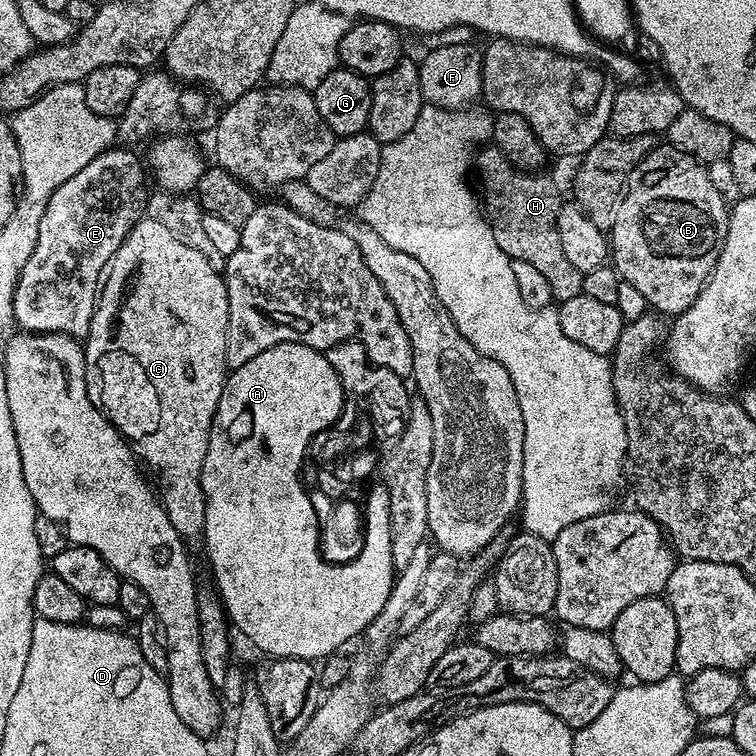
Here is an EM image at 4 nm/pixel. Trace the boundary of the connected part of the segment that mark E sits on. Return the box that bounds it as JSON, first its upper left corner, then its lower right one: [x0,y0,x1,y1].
[12,146,150,337]

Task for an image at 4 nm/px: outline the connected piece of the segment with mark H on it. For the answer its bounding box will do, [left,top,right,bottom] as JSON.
[475,146,584,302]

